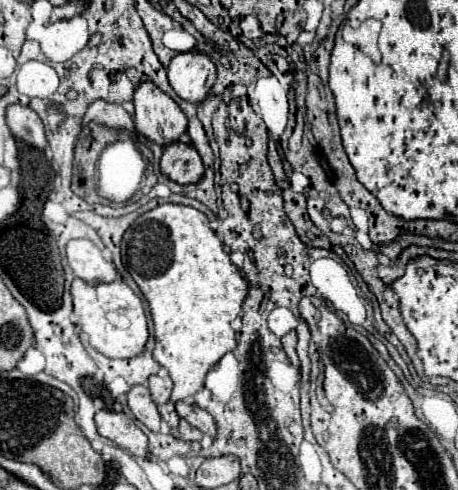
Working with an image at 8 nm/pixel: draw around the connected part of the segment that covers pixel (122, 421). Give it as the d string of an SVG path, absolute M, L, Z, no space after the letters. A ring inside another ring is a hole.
M102 408L100 412L96 412L96 426L100 436L116 442L120 448L130 452L132 456L146 460L148 438L132 418L128 418L126 414L108 412L106 408Z

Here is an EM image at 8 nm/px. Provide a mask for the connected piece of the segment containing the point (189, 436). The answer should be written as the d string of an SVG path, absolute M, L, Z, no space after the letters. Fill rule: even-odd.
M182 418L180 424L178 424L178 432L180 432L180 438L182 438L182 440L190 440L190 442L200 442L202 436L204 436L198 428L192 428L184 418Z

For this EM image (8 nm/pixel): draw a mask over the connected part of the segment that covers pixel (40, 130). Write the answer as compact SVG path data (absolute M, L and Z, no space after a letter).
M10 104L6 108L6 124L8 124L10 132L14 134L14 138L24 140L30 146L36 146L36 148L42 150L48 144L46 136L44 136L44 124L42 124L42 120L28 106Z

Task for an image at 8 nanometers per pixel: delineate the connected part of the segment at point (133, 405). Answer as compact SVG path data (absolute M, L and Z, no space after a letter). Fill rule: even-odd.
M132 386L128 392L128 406L136 420L146 424L152 432L160 432L160 412L158 406L150 398L150 390L146 386Z

